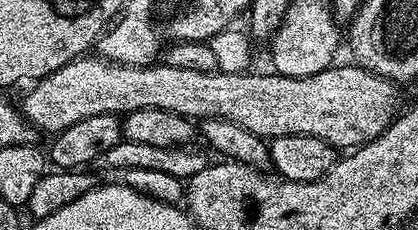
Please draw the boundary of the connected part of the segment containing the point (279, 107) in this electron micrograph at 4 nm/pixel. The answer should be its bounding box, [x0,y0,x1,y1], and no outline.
[22,56,400,148]

